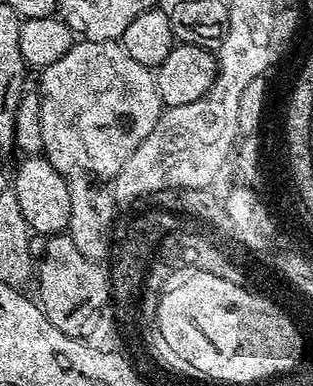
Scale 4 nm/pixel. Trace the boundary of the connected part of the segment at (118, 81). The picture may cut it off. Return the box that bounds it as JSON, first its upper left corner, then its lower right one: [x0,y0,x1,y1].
[39,39,165,178]

